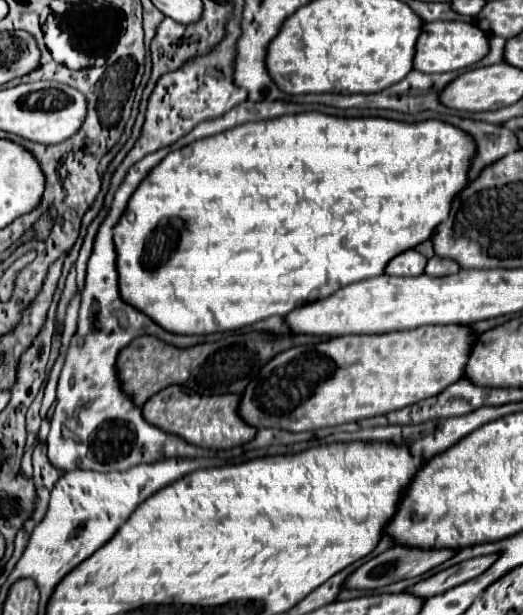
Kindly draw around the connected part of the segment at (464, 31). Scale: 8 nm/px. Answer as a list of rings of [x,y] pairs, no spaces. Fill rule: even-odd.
[[[426,22],[422,28],[422,34],[416,44],[416,56],[414,56],[414,68],[420,72],[452,72],[452,70],[462,70],[468,68],[476,62],[480,62],[486,54],[490,52],[490,36],[486,32],[480,32],[476,24],[472,22]]]

